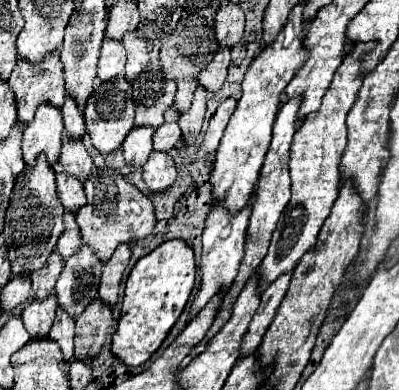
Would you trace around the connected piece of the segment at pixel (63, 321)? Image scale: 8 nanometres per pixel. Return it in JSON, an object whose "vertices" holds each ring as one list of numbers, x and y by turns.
{"vertices":[[62,307,56,311,56,319,54,319,54,325,48,337,62,347,66,361,74,357,74,341,72,341,74,339,74,319,70,319,70,315,62,311]]}

